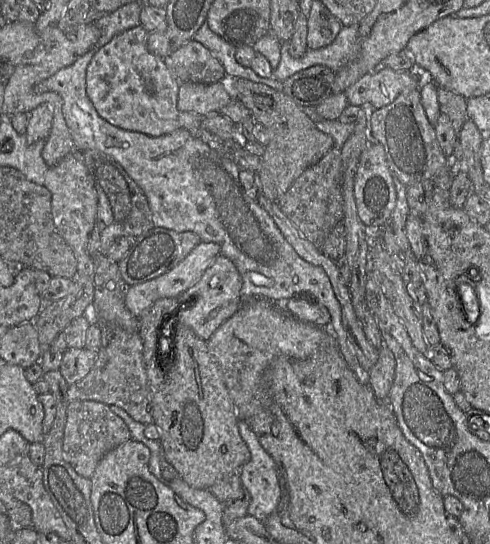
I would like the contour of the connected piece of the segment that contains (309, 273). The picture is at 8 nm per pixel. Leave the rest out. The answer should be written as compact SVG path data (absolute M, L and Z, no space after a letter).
M94 49L79 57L73 64L60 69L51 77L35 84L35 93L56 92L62 99L62 115L72 136L75 150L97 150L112 157L136 182L147 197L155 227L177 232L195 232L203 242L216 242L222 255L228 257L237 267L242 278L242 299L264 298L276 304L302 297L317 302L330 314L330 322L323 327L337 340L340 352L348 366L356 375L361 375L353 348L347 339L342 323L342 311L335 296L328 275L322 267L303 260L286 241L274 220L258 203L259 187L245 189L239 179L241 168L232 157L230 147L211 148L189 131L181 129L164 136L152 137L139 132L124 130L110 124L96 111L86 93L86 70L94 54Z

